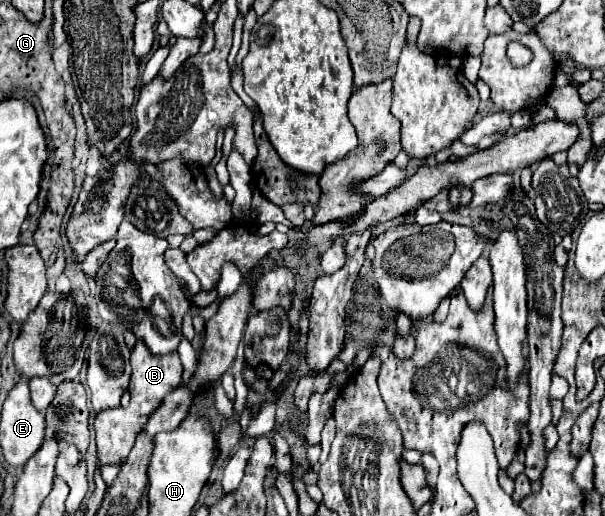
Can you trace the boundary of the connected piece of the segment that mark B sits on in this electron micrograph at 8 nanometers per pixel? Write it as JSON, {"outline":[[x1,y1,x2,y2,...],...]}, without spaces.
{"outline":[[136,341,132,349,132,377,130,377,130,405,126,409,104,409,94,419,96,429,96,447,98,447,98,463,100,465,122,465,128,453,134,447,136,435,144,429,152,411,164,401,164,397,182,385,182,363,176,353,170,355,152,355,144,343]]}

